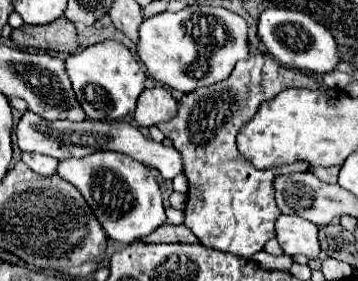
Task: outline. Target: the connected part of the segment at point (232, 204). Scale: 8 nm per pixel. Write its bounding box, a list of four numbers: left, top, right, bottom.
[157,47,317,259]

